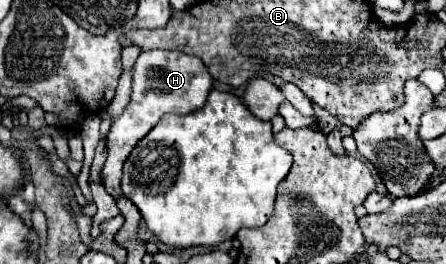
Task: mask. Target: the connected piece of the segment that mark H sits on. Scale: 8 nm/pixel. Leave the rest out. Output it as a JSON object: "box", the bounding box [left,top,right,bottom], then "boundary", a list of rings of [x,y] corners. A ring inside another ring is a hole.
{"box":[103,50,213,198],"boundary":[[[149,50],[141,52],[135,66],[133,66],[133,88],[131,88],[131,100],[125,106],[123,114],[113,118],[111,130],[107,134],[107,162],[103,168],[103,186],[113,196],[119,198],[121,188],[121,168],[127,160],[133,146],[161,120],[163,114],[189,114],[207,102],[209,92],[213,90],[213,78],[209,76],[209,70],[205,68],[203,60],[197,56],[189,56],[183,52],[169,52],[169,50]]]}

